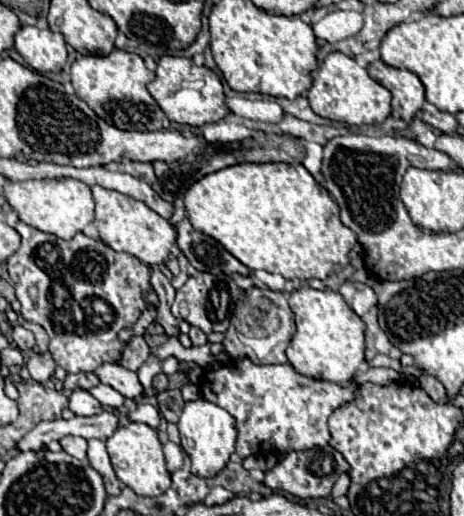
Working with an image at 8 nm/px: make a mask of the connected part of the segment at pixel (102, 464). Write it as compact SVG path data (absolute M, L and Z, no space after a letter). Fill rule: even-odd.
M88 439L88 459L90 459L90 465L102 475L108 495L118 495L120 481L116 479L116 473L112 469L112 463L106 451L106 443L100 439Z

